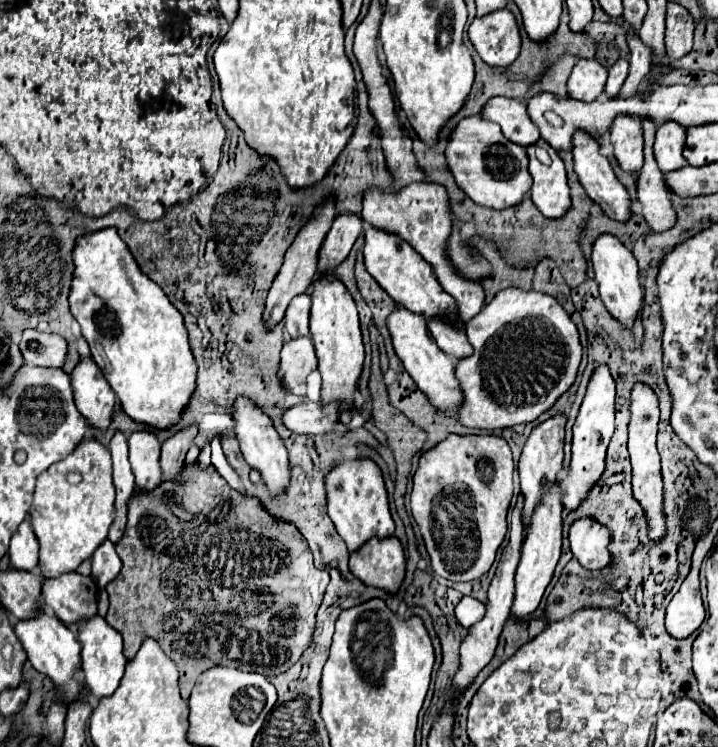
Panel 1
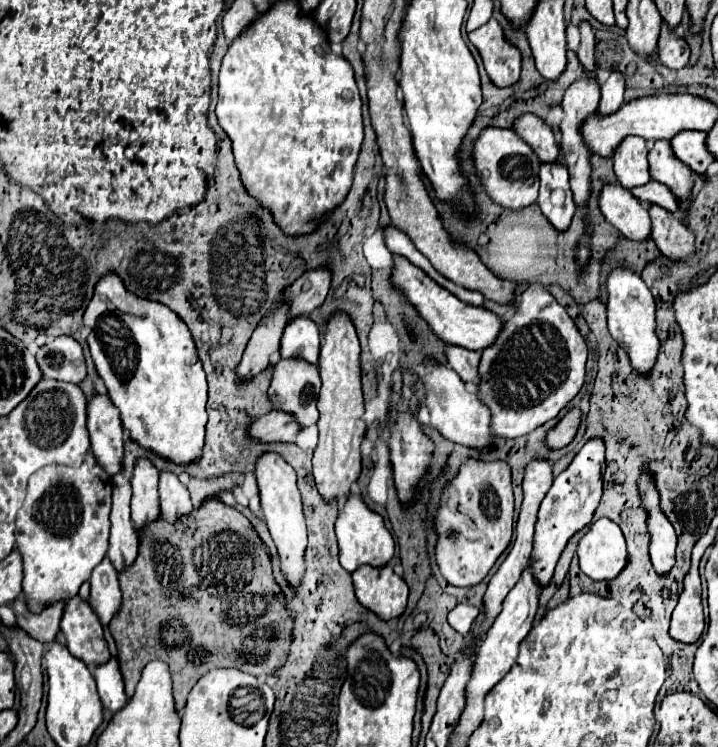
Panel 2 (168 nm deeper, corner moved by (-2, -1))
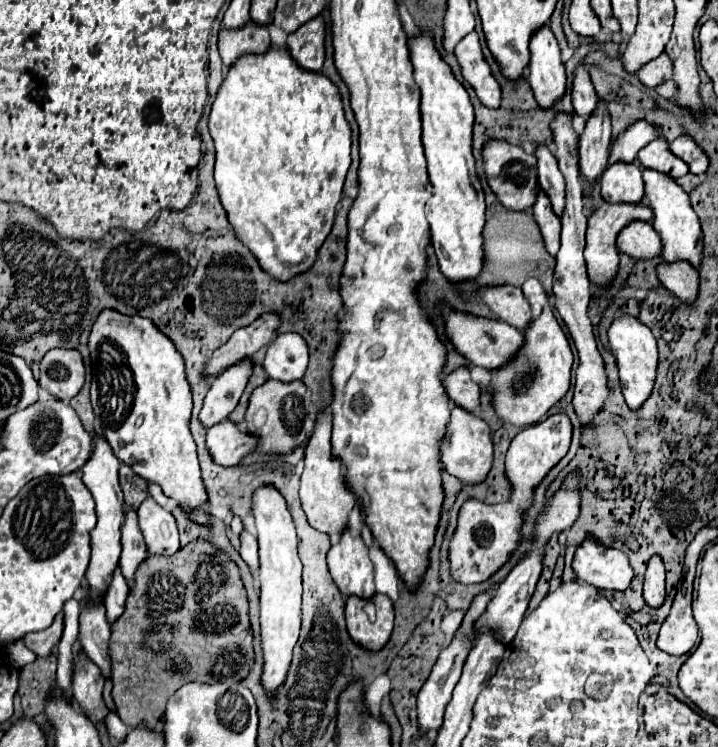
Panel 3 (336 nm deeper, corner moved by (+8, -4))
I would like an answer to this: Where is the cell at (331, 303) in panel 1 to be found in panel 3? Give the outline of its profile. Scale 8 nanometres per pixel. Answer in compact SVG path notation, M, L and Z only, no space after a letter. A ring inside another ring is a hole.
M326 408L316 414L316 426L306 444L304 472L300 476L300 500L302 500L302 508L308 516L308 522L316 530L326 532L326 534L342 532L342 528L348 524L348 512L354 506L354 494L346 486L342 462L332 456L330 434L332 434L332 412Z

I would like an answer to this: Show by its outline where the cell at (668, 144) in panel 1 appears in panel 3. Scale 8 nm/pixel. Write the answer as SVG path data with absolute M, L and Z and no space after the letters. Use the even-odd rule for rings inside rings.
M644 168L642 174L644 174L644 194L646 194L650 206L654 208L652 226L662 236L662 244L664 244L662 256L664 256L664 260L666 262L670 262L670 260L688 260L690 264L700 266L702 242L698 242L698 240L700 240L702 230L700 230L698 216L690 206L688 194L684 192L684 188L672 176L666 176L662 172L654 172L650 168Z

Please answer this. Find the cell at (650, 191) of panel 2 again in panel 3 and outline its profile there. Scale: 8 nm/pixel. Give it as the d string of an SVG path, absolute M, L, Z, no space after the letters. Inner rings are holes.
M604 202L590 218L588 218L588 230L586 230L586 266L588 266L588 276L596 284L608 284L618 270L618 250L616 250L616 236L620 228L624 228L632 220L650 220L654 216L652 208L642 204L610 204Z

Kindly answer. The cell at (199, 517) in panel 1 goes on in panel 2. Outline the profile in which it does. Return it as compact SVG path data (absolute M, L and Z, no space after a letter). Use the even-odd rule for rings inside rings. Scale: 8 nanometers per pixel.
M208 499L198 511L192 513L192 517L188 517L188 521L184 521L184 525L168 525L166 521L156 521L148 527L144 527L140 531L140 549L138 549L138 557L132 565L132 569L128 569L128 573L120 575L120 589L122 589L122 611L114 617L114 621L110 623L110 633L116 641L118 647L118 661L120 661L120 673L122 673L122 681L124 681L124 689L126 695L132 697L134 695L134 687L140 681L140 673L144 669L144 665L152 659L160 659L164 663L168 663L170 667L170 675L172 675L172 695L174 695L174 703L176 703L176 711L180 713L182 707L186 705L186 697L192 689L192 685L210 669L214 667L232 667L250 675L270 675L278 669L280 663L284 663L284 657L288 653L288 645L290 645L290 629L292 629L292 617L286 613L284 609L284 595L280 591L280 587L274 583L272 579L272 567L270 567L270 553L268 547L258 539L256 531L252 529L252 525L248 523L248 519L244 515L240 515L234 507L224 505L218 499Z

